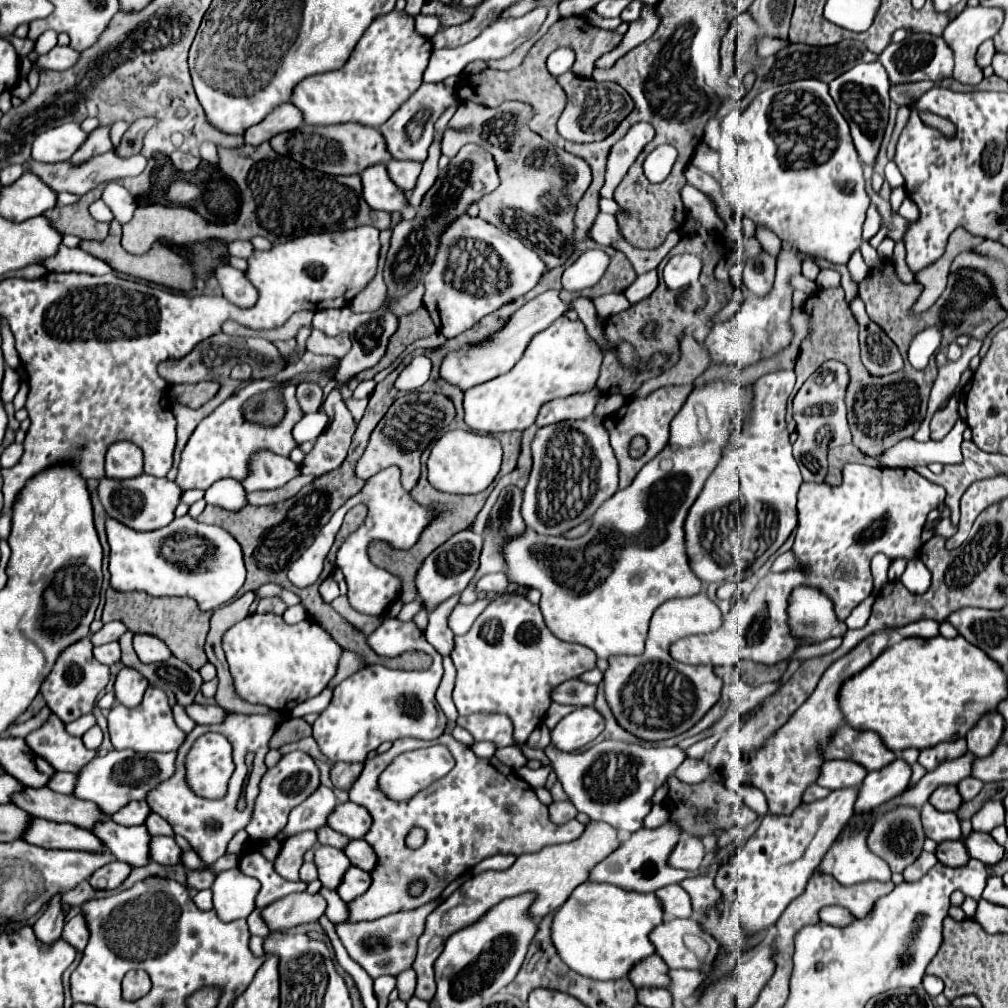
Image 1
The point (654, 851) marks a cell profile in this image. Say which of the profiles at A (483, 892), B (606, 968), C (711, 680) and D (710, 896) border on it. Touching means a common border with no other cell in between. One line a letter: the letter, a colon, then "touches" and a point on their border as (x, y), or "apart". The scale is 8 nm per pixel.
A: touches (603, 859)
B: touches (620, 887)
C: apart
D: touches (697, 876)

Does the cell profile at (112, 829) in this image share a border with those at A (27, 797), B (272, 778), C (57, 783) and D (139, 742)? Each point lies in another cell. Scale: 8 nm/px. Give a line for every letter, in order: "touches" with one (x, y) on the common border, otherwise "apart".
A: touches (98, 822)
B: apart
C: apart
D: apart

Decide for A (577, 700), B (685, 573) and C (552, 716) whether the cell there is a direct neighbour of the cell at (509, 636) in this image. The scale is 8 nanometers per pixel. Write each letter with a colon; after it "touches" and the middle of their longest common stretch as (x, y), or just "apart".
A: touches (559, 685)
B: touches (561, 639)
C: touches (547, 711)

